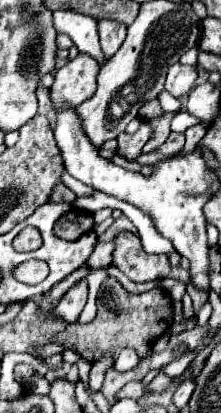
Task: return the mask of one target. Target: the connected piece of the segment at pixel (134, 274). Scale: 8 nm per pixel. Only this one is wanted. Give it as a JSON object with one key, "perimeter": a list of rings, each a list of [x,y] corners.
{"perimeter":[[[119,232],[115,236],[113,266],[117,266],[133,282],[163,280],[171,274],[167,254],[147,254],[141,246],[141,238],[133,232]]]}

